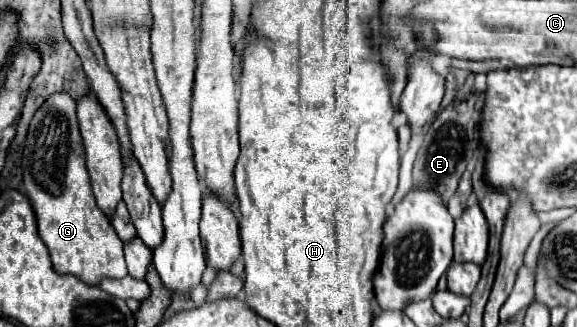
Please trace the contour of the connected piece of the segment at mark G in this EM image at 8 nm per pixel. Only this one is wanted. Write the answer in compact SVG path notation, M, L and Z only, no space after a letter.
M53 93L33 115L21 159L23 185L37 215L39 235L49 249L57 273L71 273L89 285L103 277L121 279L127 275L123 243L113 233L113 225L99 211L89 173L85 167L85 149L79 135L75 99L65 93Z

